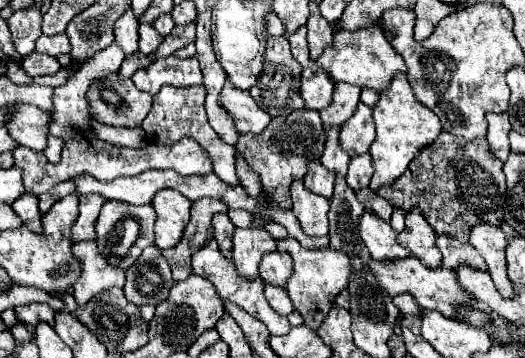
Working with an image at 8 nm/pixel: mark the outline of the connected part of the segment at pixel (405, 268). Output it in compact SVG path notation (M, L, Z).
M408 256L404 260L396 260L396 264L380 264L378 260L370 260L368 264L370 272L376 276L376 282L390 294L402 294L408 292L414 296L414 300L422 306L422 308L430 308L430 310L438 310L444 316L452 318L456 308L454 306L464 306L470 302L470 294L464 292L460 288L460 284L456 282L456 276L452 270L448 268L424 268L424 264L420 264L420 260L416 260L414 256Z

